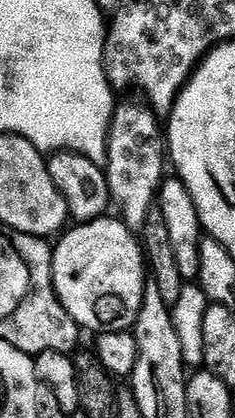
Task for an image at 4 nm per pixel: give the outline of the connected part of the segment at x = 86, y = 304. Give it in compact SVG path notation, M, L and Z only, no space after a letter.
M99 218L96 220L88 220L79 223L77 226L71 227L69 230L61 233L60 239L62 241L59 244L53 245L54 249L54 289L56 294L60 298L60 302L64 306L64 310L68 310L68 314L74 321L77 322L79 329L86 330L91 328L94 334L101 333L103 330L109 330L112 332L120 332L123 330L133 329L135 322L138 320L138 315L142 309L142 303L144 302L144 294L146 293L146 285L148 283L148 259L144 251L143 245L140 243L139 237L135 233L131 232L128 225L122 223L121 219L113 218Z

